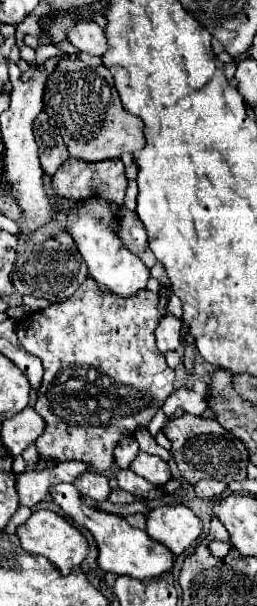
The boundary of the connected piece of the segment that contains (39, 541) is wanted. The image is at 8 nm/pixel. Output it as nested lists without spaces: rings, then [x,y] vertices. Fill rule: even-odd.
[[[34,510],[32,516],[22,526],[16,528],[16,534],[26,552],[46,556],[60,570],[60,574],[70,574],[74,568],[78,568],[84,562],[88,554],[88,542],[82,536],[82,532],[52,510]]]

